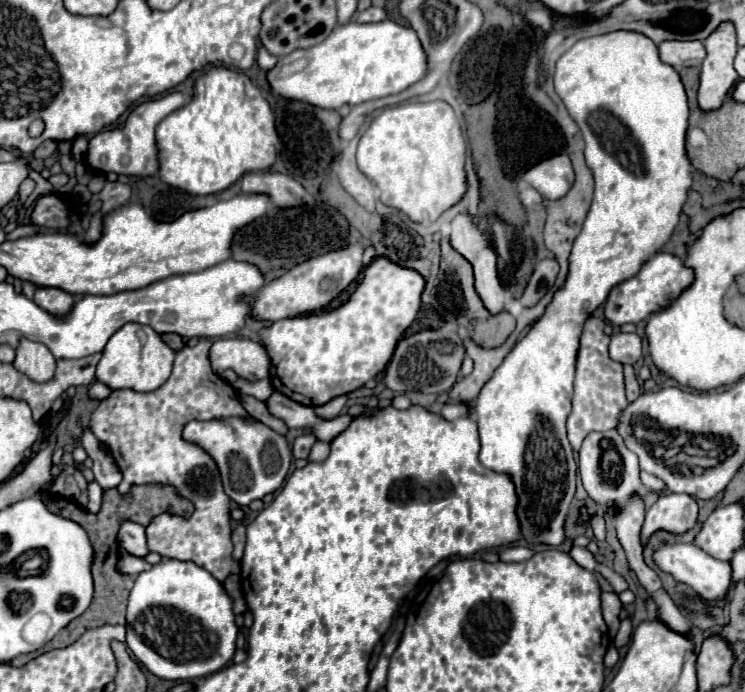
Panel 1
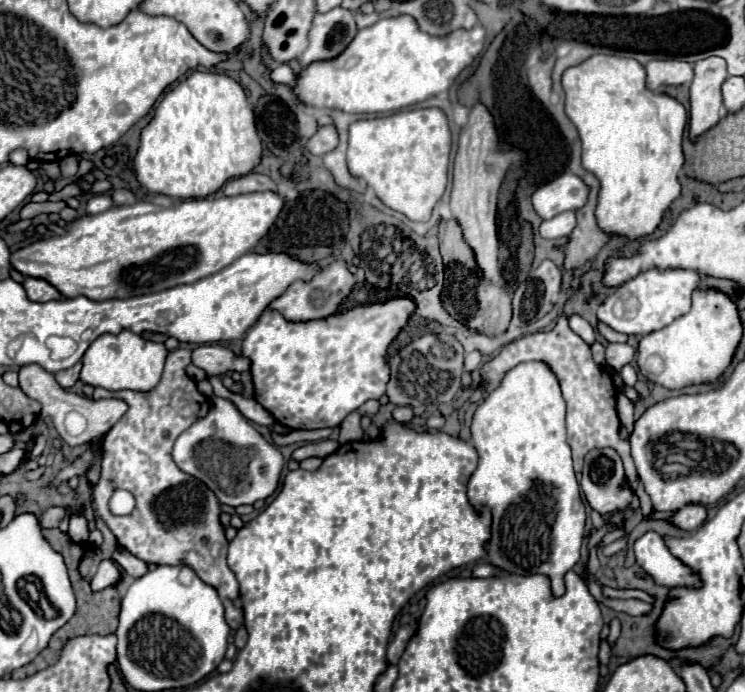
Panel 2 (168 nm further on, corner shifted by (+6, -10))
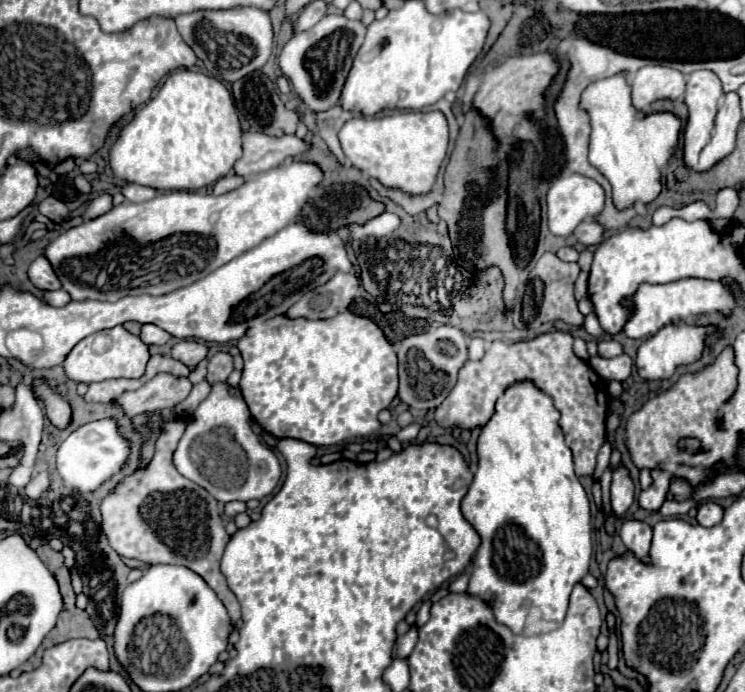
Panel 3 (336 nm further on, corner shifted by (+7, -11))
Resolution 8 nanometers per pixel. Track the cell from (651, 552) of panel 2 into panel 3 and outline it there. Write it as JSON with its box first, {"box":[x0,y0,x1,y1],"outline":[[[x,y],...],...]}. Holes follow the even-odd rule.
{"box":[619,521,653,563],"outline":[[[625,521],[621,531],[619,531],[625,547],[643,563],[649,563],[649,549],[651,549],[651,539],[653,539],[653,531],[647,523],[641,521]]]}

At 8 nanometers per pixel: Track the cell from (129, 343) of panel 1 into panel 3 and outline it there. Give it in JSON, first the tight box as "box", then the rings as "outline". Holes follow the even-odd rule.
{"box":[63,327,151,383],"outline":[[[113,327],[109,331],[99,331],[89,337],[85,337],[81,343],[73,347],[73,351],[67,355],[63,369],[69,379],[73,381],[83,381],[83,383],[97,383],[97,381],[107,381],[107,379],[139,379],[145,375],[145,367],[151,359],[149,345],[145,345],[137,335],[131,335],[125,331],[125,327]]]}

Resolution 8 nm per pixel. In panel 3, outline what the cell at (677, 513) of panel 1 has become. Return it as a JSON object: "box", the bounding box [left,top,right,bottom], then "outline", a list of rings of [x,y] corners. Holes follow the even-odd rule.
{"box":[697,501,723,527],"outline":[[[711,501],[701,503],[697,509],[697,523],[703,527],[713,527],[717,523],[721,523],[723,519],[723,509]]]}

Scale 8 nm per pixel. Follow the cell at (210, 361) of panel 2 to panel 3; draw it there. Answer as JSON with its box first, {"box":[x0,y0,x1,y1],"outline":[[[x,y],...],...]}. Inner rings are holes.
{"box":[171,341,207,367],"outline":[[[181,341],[171,349],[171,355],[179,361],[183,361],[187,367],[197,367],[199,361],[207,359],[207,345],[205,343],[195,343],[195,341]]]}

